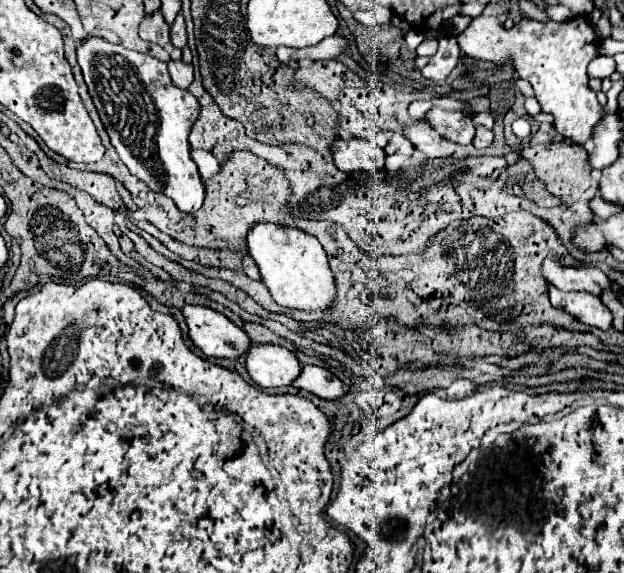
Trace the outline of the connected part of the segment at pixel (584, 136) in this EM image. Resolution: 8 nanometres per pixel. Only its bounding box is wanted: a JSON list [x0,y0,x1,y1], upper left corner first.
[492,17,604,145]

